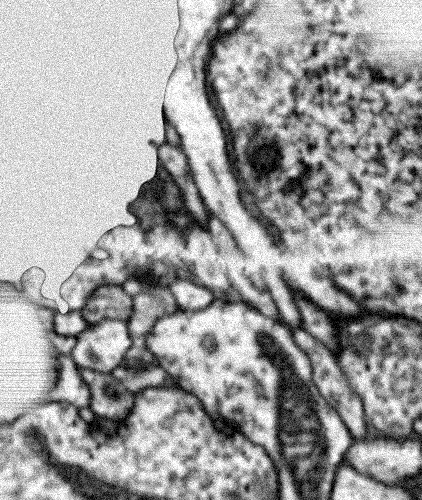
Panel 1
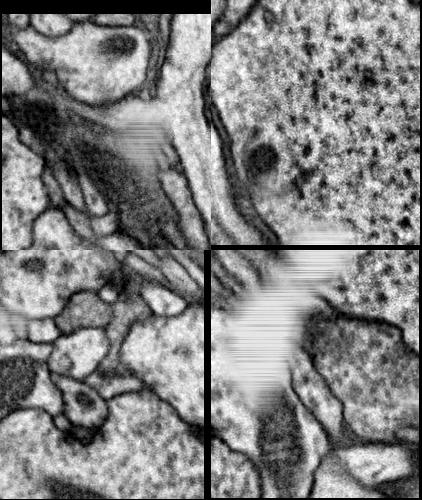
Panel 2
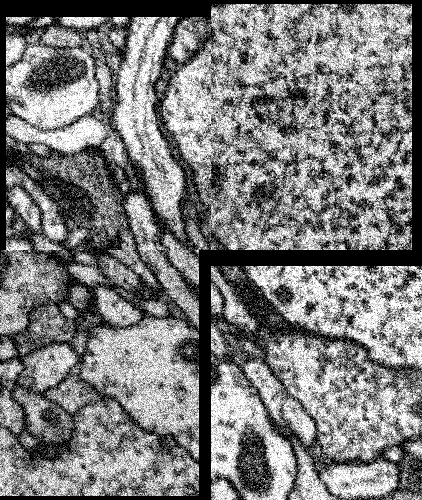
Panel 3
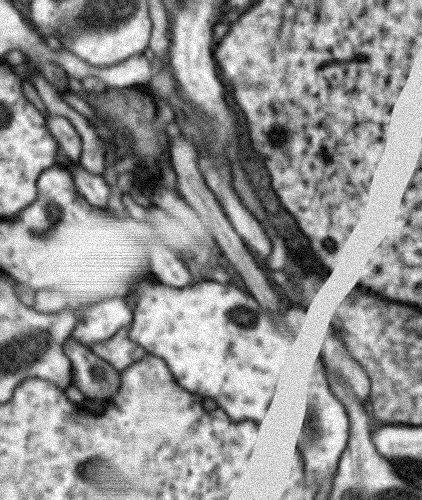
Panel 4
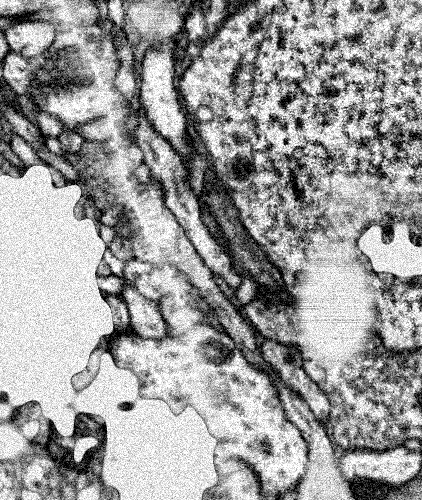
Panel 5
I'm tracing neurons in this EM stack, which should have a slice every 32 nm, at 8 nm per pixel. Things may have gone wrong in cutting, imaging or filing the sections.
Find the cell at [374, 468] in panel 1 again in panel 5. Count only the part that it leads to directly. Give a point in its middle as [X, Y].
[394, 468]

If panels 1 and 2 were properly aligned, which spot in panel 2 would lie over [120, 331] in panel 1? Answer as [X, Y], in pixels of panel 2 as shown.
[94, 338]

